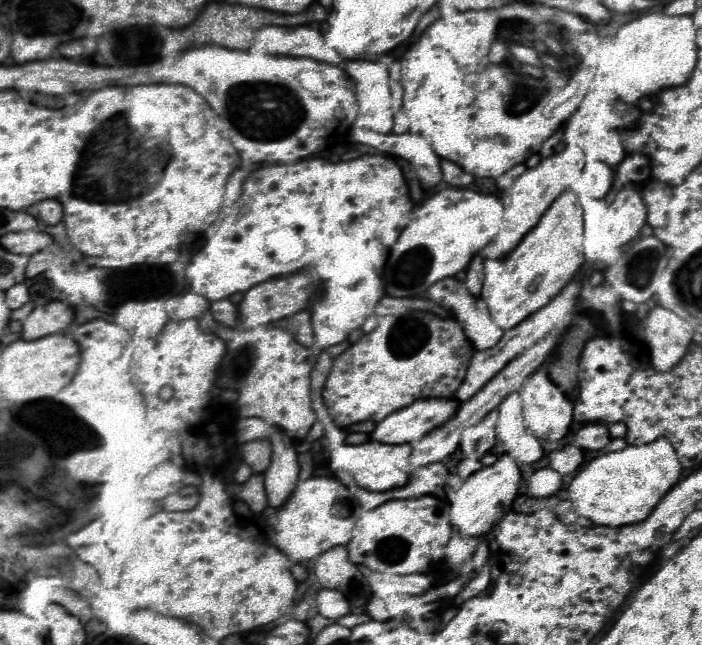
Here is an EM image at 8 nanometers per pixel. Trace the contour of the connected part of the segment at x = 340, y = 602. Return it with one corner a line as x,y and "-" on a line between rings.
320,590
318,592
318,612
324,616
324,618
330,618
330,620
338,620
340,616
346,616
350,614
350,604
348,600
342,596
342,592
338,590

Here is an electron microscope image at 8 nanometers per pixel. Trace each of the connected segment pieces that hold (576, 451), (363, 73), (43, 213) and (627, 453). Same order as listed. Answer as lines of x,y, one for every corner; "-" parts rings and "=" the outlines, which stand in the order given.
568,444
562,448
556,448
548,454
550,458
550,466
560,472
560,474
572,474
581,467
584,460
584,452
582,448
=
370,60
346,62
344,70
354,80
358,118
356,126
368,128
372,132
390,134
392,132
392,100
388,88
388,66
=
42,200
36,204
36,208
44,224
58,224
62,220
62,204
58,200
=
666,438
654,440
644,446
626,446
624,450
602,454
590,460
586,466
582,466
567,488
568,500
574,504
574,510
580,516
588,518
594,524
600,524
600,526
636,524
636,522
642,522
654,510
660,498
680,480
680,474
682,474
682,466
676,458
672,444

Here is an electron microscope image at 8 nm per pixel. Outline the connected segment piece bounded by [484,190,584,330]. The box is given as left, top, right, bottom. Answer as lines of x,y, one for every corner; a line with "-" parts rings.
566,190
510,254
498,260
486,260
484,272
486,282
490,282
486,304
492,320
502,330
518,326
524,318
546,306
572,280
584,264
582,232
582,206
576,194

